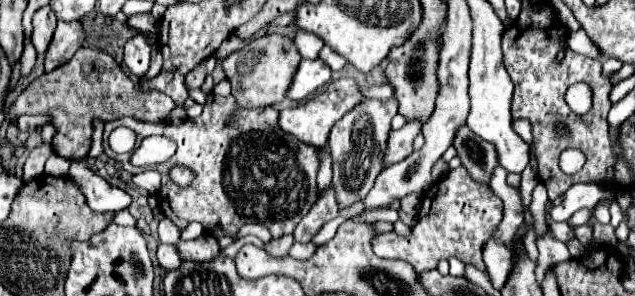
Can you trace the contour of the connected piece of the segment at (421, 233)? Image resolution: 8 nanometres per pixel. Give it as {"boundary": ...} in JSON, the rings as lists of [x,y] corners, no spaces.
{"boundary":[[[463,165],[451,169],[441,181],[433,183],[431,189],[423,193],[417,217],[419,219],[411,227],[411,233],[407,237],[401,237],[395,231],[375,237],[373,251],[379,257],[403,259],[411,263],[417,273],[431,271],[441,259],[449,257],[457,257],[465,265],[473,265],[479,271],[487,273],[481,251],[503,219],[503,201],[493,195],[493,191],[485,183],[473,181]]]}

